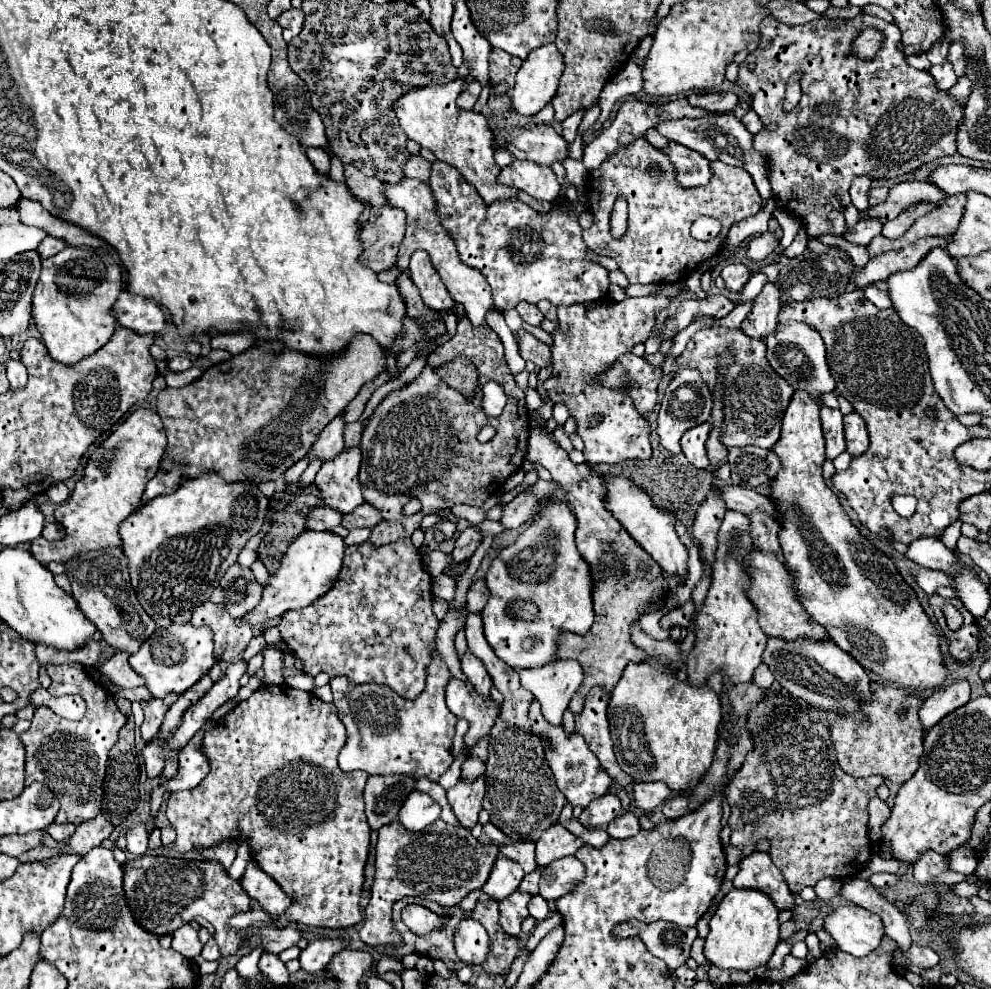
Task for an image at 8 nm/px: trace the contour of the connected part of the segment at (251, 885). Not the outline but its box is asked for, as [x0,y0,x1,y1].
[241,859,293,917]

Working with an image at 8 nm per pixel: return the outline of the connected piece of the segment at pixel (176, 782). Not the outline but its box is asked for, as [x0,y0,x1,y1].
[151,720,216,825]

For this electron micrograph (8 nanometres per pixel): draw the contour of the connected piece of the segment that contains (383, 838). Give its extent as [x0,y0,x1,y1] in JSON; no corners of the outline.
[359,819,497,947]

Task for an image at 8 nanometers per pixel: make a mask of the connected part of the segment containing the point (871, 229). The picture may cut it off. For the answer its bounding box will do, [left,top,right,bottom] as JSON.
[843,219,881,245]

